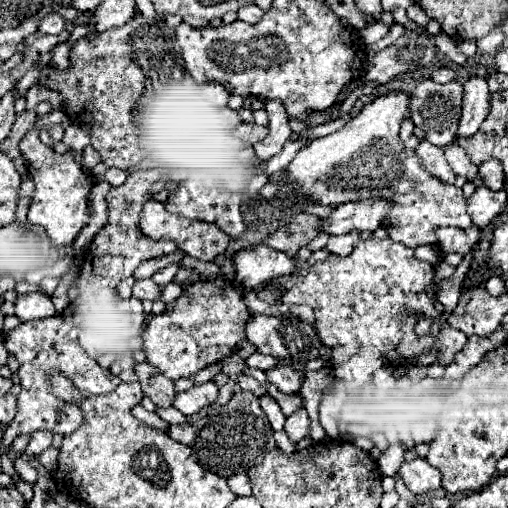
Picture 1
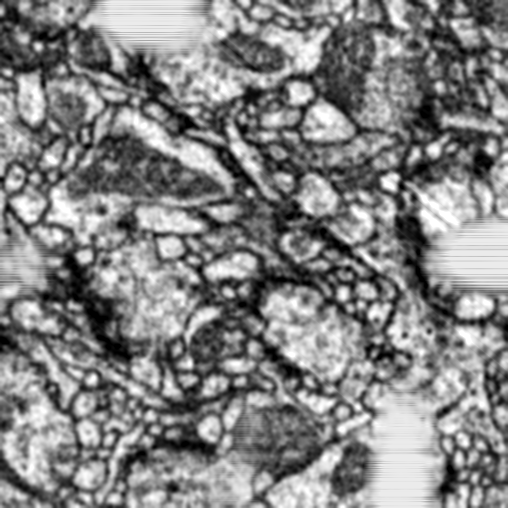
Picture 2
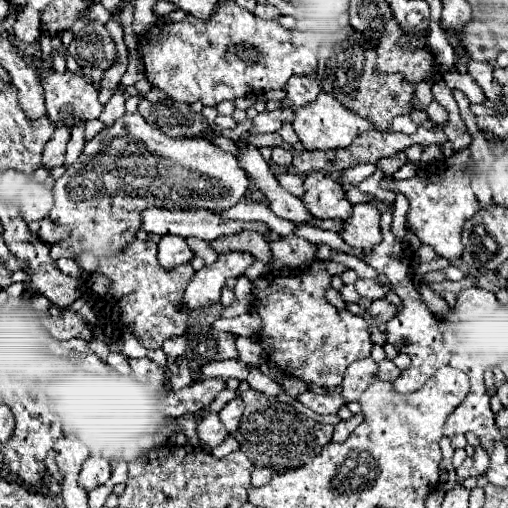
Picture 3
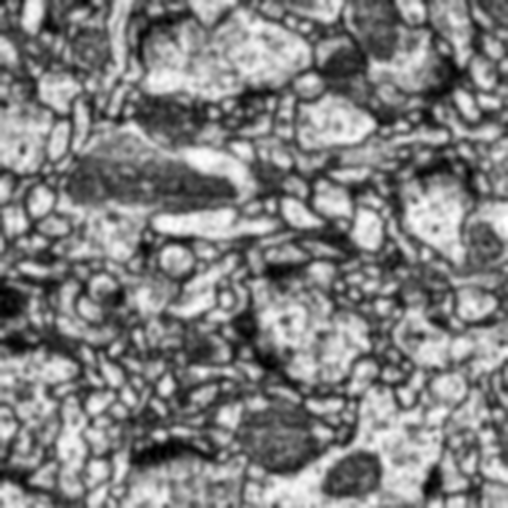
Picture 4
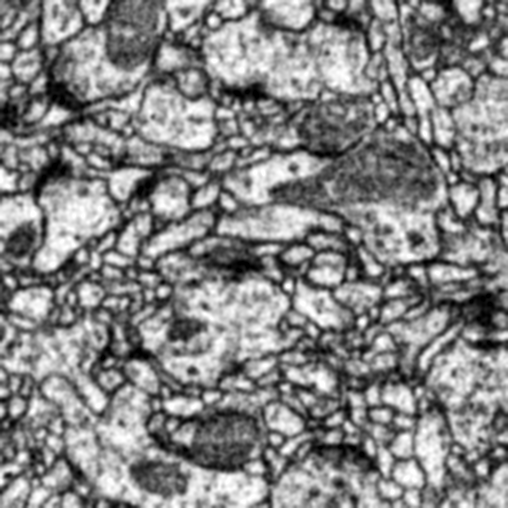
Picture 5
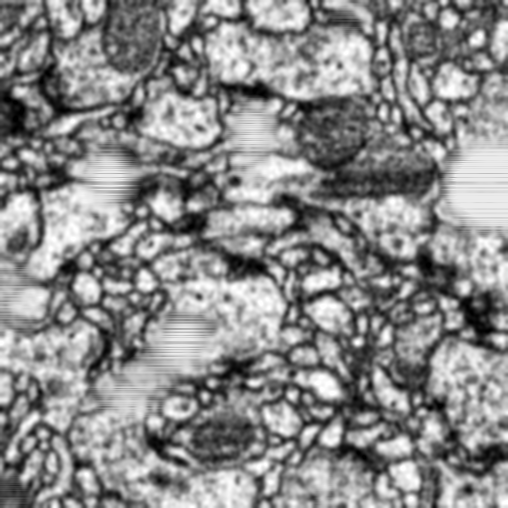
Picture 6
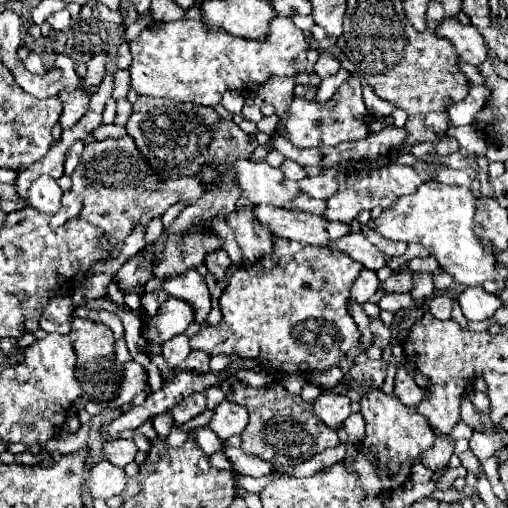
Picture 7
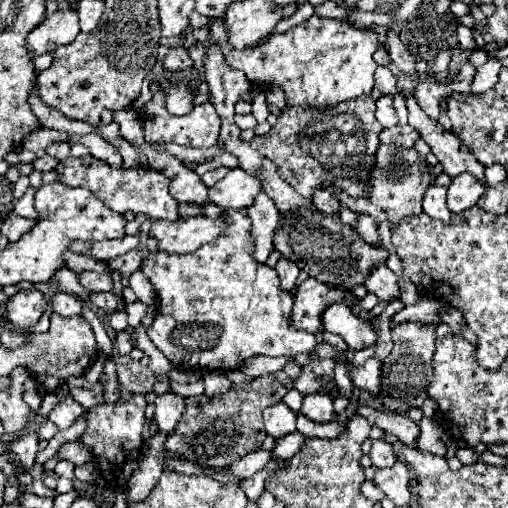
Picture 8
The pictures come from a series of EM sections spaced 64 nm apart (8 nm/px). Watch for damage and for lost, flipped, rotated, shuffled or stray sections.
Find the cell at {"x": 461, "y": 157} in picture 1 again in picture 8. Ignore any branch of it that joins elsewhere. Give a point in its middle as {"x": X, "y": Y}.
{"x": 428, "y": 93}

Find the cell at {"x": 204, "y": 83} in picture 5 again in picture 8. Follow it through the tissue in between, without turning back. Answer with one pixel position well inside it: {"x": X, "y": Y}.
{"x": 177, "y": 59}

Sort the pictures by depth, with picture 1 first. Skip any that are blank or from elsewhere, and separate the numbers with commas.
1, 2, 3, 4, 5, 6, 7, 8

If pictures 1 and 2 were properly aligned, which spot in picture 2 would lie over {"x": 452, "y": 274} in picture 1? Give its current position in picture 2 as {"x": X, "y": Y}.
{"x": 55, "y": 274}

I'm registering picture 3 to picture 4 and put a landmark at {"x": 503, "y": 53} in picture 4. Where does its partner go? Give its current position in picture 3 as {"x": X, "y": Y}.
{"x": 503, "y": 53}

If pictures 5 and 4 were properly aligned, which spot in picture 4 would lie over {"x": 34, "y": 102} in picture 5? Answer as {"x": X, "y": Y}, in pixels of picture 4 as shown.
{"x": 473, "y": 102}

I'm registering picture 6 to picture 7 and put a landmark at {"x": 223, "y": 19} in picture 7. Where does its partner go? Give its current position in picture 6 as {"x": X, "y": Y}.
{"x": 284, "y": 19}

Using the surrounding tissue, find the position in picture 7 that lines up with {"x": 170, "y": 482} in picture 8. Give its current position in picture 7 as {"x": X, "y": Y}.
{"x": 337, "y": 482}

